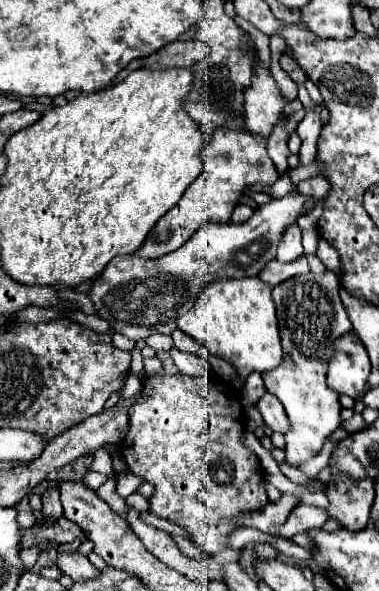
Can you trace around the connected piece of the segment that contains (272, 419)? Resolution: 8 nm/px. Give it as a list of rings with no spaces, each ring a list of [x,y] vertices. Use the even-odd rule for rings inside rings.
[[[265,394],[259,402],[257,402],[257,408],[263,416],[263,422],[273,430],[273,432],[279,432],[279,434],[287,434],[291,424],[289,424],[289,418],[285,416],[285,410],[281,408],[281,402],[275,398],[275,396],[269,396]]]

